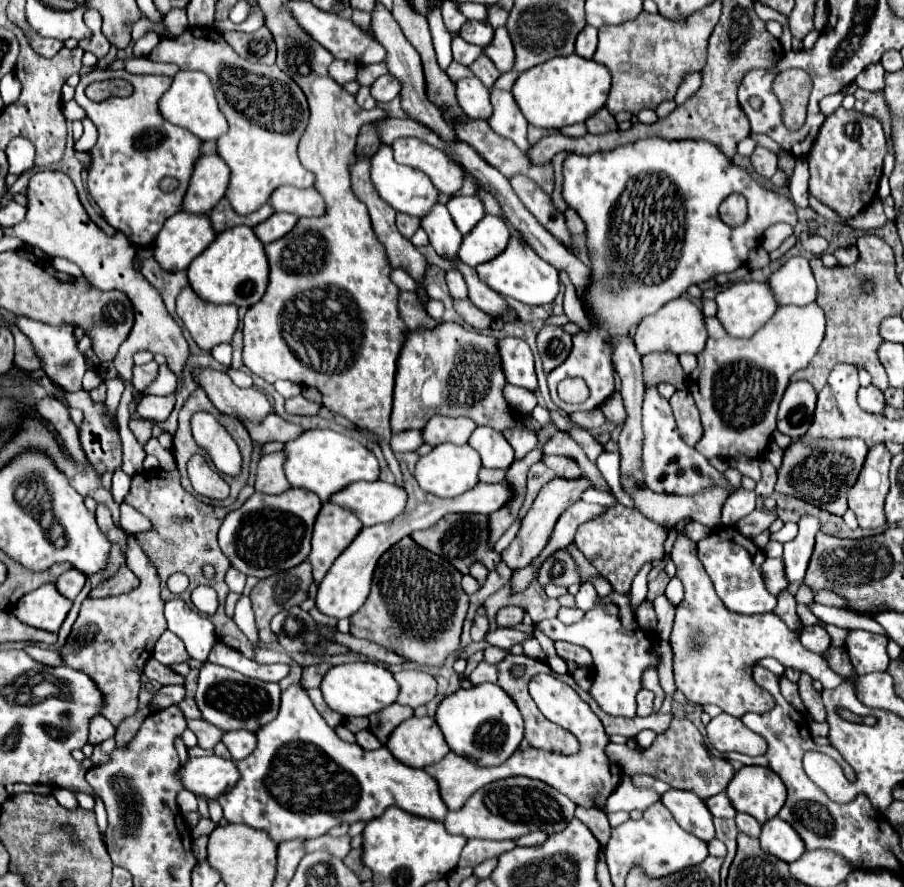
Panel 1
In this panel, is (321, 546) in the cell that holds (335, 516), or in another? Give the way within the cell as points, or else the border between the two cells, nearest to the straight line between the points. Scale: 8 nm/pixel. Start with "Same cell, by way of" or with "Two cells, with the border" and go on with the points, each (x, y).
Same cell, by way of (335, 533)

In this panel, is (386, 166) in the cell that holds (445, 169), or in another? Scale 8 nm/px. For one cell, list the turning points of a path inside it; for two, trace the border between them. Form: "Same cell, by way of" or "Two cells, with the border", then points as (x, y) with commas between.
Two cells, with the border (390, 145), (393, 151), (394, 159), (398, 163), (422, 170), (432, 180), (433, 186), (436, 189), (438, 189), (438, 191), (441, 194)

